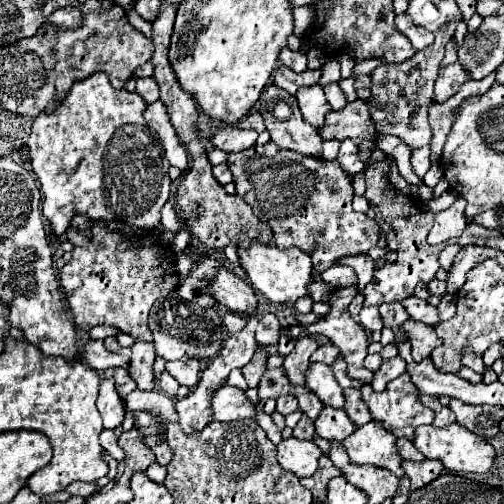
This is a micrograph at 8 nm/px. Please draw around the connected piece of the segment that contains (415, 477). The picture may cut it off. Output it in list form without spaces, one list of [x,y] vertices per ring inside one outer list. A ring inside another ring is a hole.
[[[424,459],[420,463],[414,461],[402,461],[402,469],[406,473],[406,477],[410,479],[410,489],[420,489],[424,485],[428,485],[430,481],[434,481],[444,465],[440,465],[440,461],[432,461],[432,459]]]

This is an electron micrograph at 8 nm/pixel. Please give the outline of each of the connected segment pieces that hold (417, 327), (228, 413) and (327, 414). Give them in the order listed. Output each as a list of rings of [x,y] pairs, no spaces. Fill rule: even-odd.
[[[408,319],[402,325],[402,329],[404,329],[404,333],[410,339],[412,357],[414,357],[416,363],[422,361],[422,359],[426,359],[426,357],[430,357],[430,353],[440,345],[440,337],[436,335],[436,331],[434,331],[432,325],[426,325],[422,321]]]
[[[222,385],[212,393],[212,421],[234,421],[254,417],[254,407],[242,389]]]
[[[332,407],[322,409],[320,417],[314,421],[314,427],[316,427],[316,437],[334,439],[334,441],[342,441],[352,433],[352,429],[356,429],[356,425],[348,421],[344,409],[332,409]]]

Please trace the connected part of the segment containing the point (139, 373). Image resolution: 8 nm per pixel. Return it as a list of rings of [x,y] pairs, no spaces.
[[[134,343],[132,347],[132,365],[128,365],[128,373],[130,377],[136,381],[138,389],[150,391],[156,387],[154,383],[154,375],[152,375],[152,365],[156,359],[156,351],[152,343]]]

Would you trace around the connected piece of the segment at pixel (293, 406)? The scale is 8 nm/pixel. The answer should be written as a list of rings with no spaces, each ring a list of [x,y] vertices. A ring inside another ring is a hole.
[[[282,395],[276,399],[276,411],[282,415],[290,415],[298,409],[298,401],[292,395]]]

